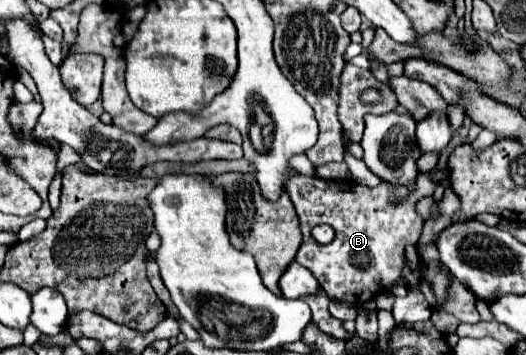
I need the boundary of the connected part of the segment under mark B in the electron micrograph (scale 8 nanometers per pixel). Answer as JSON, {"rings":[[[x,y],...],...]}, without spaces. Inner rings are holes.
{"rings":[[[298,174],[298,178],[292,178],[286,186],[304,234],[296,262],[314,274],[330,299],[344,300],[352,305],[361,304],[374,300],[376,294],[390,290],[394,284],[416,286],[428,300],[430,308],[448,312],[460,322],[478,322],[480,316],[474,314],[476,296],[466,286],[448,274],[450,286],[446,288],[446,298],[444,302],[438,302],[432,284],[428,284],[420,268],[420,258],[414,244],[422,234],[424,220],[416,212],[416,204],[422,196],[434,194],[434,188],[434,176],[428,174],[416,176],[414,190],[408,186],[392,186],[388,182],[368,188],[356,184],[354,180],[322,180]],[[316,224],[330,224],[336,230],[336,238],[330,244],[318,244],[310,232]]]}

